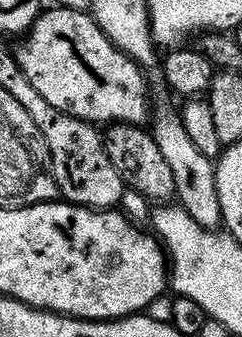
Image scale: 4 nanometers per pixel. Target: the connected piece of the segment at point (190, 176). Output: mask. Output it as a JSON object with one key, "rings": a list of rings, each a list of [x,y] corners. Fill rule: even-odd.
{"rings":[[[177,119],[158,120],[152,127],[152,135],[156,146],[160,148],[168,166],[172,169],[172,182],[177,203],[196,218],[200,226],[211,230],[217,229],[222,224],[222,211],[220,210],[220,194],[216,194],[216,174],[214,173],[215,161],[206,157],[192,144],[184,126]]]}

